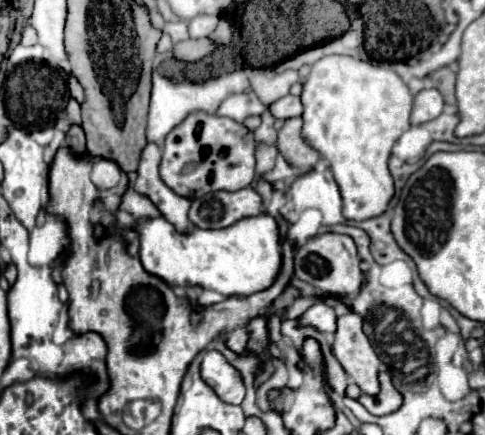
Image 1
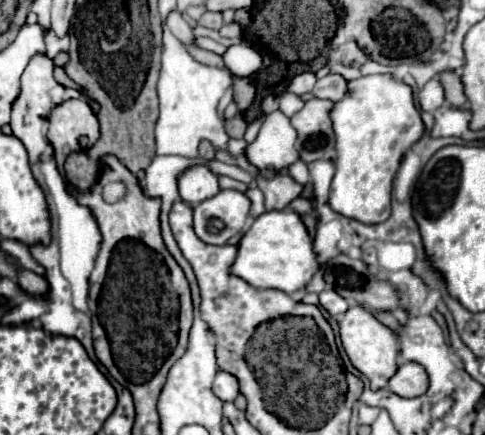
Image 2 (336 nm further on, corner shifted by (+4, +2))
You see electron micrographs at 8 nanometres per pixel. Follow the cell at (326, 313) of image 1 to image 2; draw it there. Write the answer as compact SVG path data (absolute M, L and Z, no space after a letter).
M322 291L322 293L320 293L320 305L322 305L332 317L336 317L336 315L340 315L340 313L344 313L344 311L348 309L346 299L340 297L336 291Z

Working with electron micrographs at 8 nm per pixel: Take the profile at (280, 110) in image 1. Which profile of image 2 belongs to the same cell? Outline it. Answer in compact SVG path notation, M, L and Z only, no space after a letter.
M330 73L328 77L318 79L318 83L314 85L314 95L320 99L330 99L330 101L338 101L346 95L348 91L348 81L342 75Z

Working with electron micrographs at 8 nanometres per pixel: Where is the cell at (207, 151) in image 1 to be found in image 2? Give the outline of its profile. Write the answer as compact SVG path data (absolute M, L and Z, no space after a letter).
M196 165L196 167L190 167L188 171L184 171L180 175L178 187L180 187L182 201L186 201L190 205L206 201L220 191L218 177L204 165Z

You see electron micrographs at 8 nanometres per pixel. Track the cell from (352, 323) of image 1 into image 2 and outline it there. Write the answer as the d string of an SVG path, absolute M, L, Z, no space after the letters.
M352 305L340 317L340 339L342 339L342 345L344 345L344 349L346 349L352 365L370 379L370 387L372 389L386 387L388 381L390 381L390 377L398 371L400 345L398 345L398 337L394 335L394 331L388 329L386 325L382 325L374 317L374 313L366 311L360 305Z

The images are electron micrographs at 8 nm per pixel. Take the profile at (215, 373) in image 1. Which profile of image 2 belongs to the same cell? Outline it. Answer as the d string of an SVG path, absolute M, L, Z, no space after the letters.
M218 371L212 389L220 401L234 401L238 395L238 379L226 371Z

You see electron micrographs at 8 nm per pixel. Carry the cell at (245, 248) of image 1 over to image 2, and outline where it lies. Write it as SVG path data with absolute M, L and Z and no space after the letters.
M266 211L240 239L238 257L230 269L232 275L242 277L256 289L280 289L294 293L306 287L312 275L320 269L312 249L312 237L296 211Z

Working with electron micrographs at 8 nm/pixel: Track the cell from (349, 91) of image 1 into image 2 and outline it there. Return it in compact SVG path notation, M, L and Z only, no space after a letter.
M368 75L350 81L348 93L330 113L336 133L336 173L330 187L330 207L360 223L382 223L390 217L392 181L404 153L424 135L422 117L414 105L412 87L390 75Z

